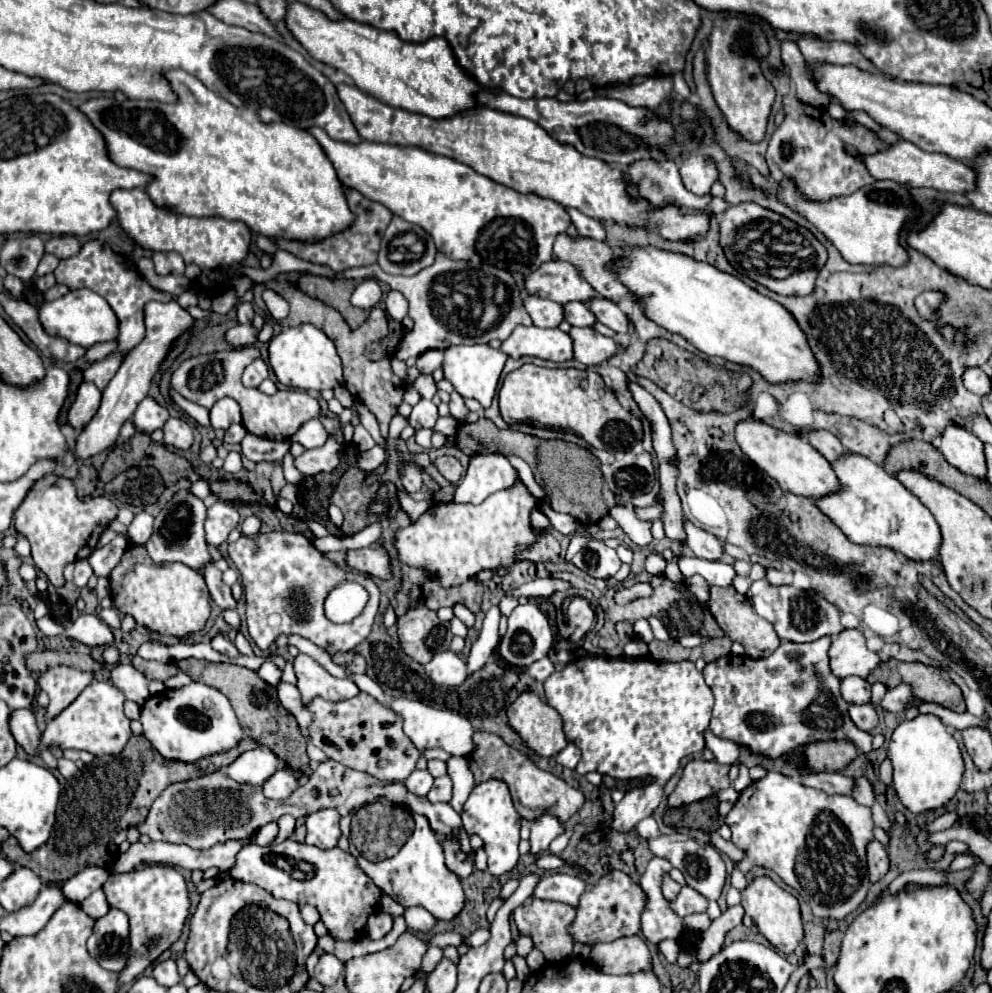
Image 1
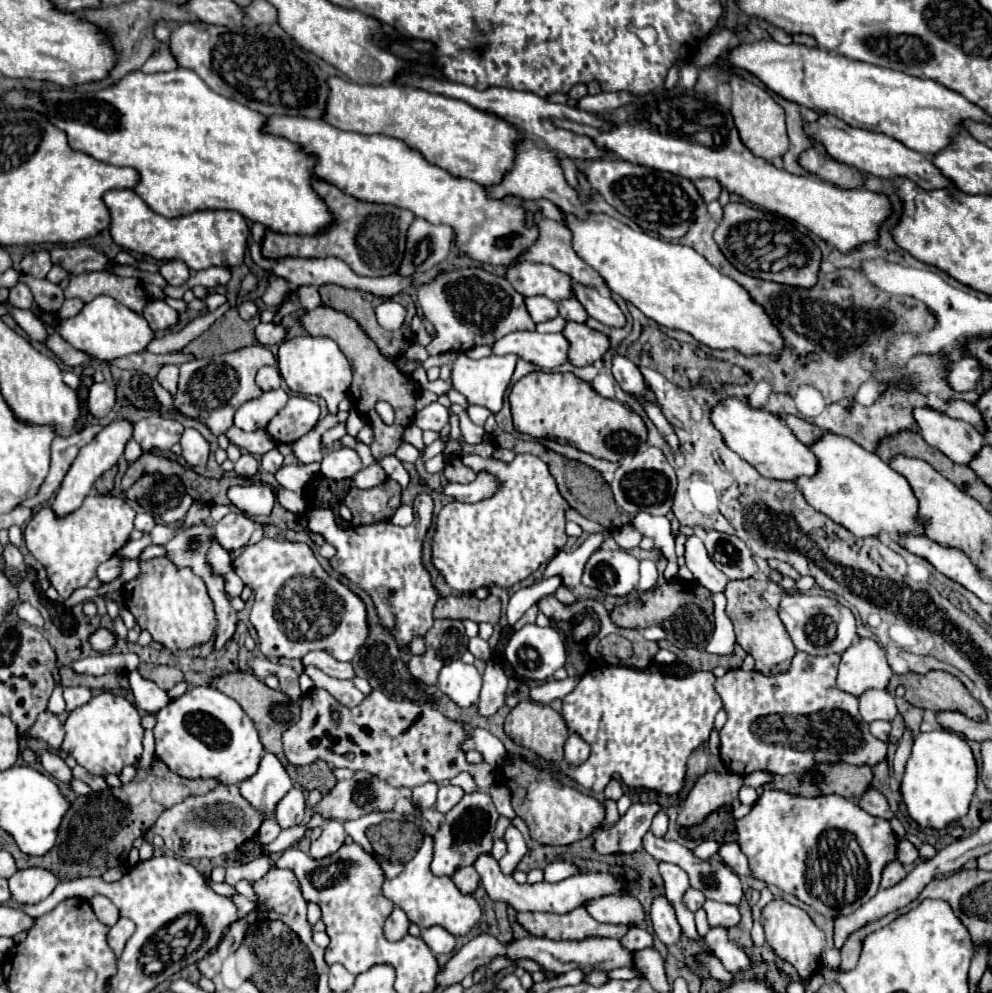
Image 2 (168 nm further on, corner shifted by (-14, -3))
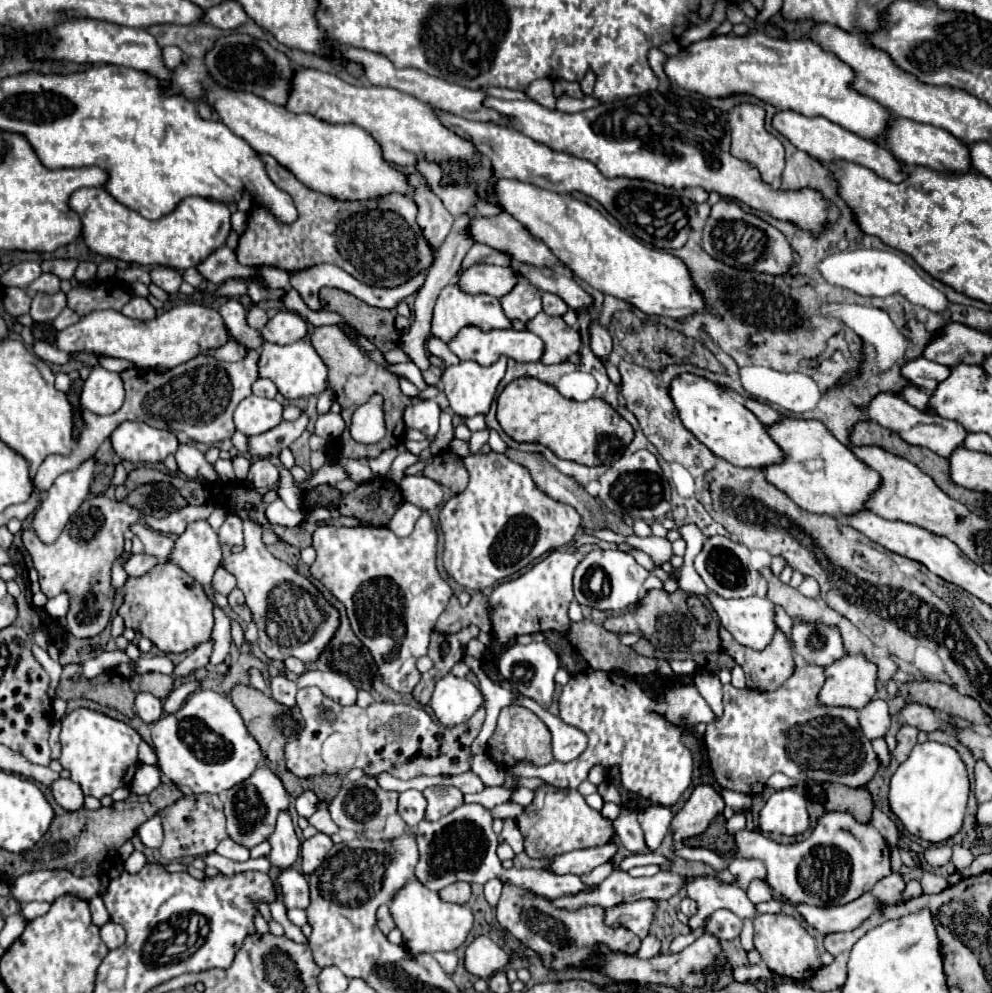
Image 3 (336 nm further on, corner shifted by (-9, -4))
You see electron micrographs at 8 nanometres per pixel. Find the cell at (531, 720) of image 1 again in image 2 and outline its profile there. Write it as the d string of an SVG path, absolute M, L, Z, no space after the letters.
M522 701L518 703L504 721L506 735L520 747L534 751L546 761L562 761L564 759L564 741L568 737L568 729L560 717L558 711L550 709L548 705L540 705L534 701Z

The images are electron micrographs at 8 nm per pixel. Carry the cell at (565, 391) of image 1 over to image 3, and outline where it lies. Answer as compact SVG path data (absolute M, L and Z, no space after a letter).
M519 378L505 386L497 398L497 420L505 434L513 440L539 442L553 450L559 458L585 466L609 466L623 456L633 440L631 424L621 418L605 400L569 400L555 386L537 378Z

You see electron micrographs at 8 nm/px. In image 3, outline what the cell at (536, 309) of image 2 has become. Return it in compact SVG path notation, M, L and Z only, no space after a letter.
M523 280L509 294L505 294L501 298L501 306L509 320L529 322L543 310L541 308L541 292L537 290L537 286Z

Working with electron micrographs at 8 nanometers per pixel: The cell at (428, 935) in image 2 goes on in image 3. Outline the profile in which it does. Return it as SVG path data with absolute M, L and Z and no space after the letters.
M437 952L437 954L433 954L433 958L441 964L441 968L447 974L451 974L455 970L455 966L457 966L457 954L455 952Z

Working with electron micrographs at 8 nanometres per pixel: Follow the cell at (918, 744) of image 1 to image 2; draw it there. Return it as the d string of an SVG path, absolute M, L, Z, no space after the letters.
M942 729L942 731L932 731L932 733L918 733L914 737L912 755L906 763L906 771L904 771L904 777L900 783L900 793L906 803L908 815L920 827L946 829L952 821L958 821L960 817L964 817L968 813L968 805L974 795L974 789L976 789L976 761L974 761L974 755L972 755L968 743L960 735Z

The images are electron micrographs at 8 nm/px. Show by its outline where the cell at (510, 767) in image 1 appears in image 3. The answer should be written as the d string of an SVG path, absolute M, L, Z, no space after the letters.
M545 784L535 788L533 792L533 802L523 808L523 814L517 816L517 826L525 838L525 852L531 858L553 858L557 854L565 854L577 848L599 846L613 838L611 820L603 818L601 812L589 808L585 798L577 790L561 790Z

